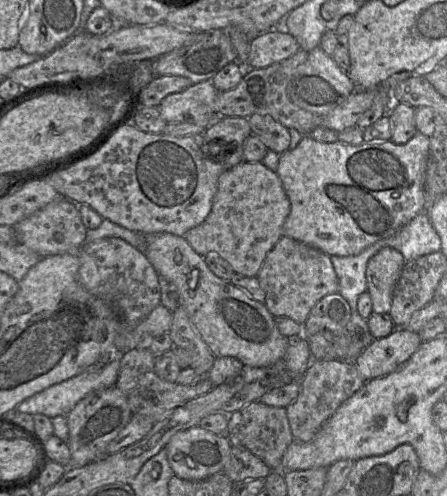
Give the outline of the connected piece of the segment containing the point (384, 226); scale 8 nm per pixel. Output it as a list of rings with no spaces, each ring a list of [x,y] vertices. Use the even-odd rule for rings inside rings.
[[[419,132],[403,145],[390,140],[362,145],[340,141],[323,143],[303,136],[294,149],[280,154],[276,170],[291,204],[291,211],[283,224],[283,236],[329,256],[357,255],[375,242],[393,236],[426,210],[424,182],[429,145],[429,138]]]

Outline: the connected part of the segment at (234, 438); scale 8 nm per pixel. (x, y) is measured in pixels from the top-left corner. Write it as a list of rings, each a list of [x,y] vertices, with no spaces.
[[[259,400],[228,415],[227,438],[232,446],[243,447],[260,458],[272,471],[281,471],[282,457],[293,442],[286,408],[268,406]]]

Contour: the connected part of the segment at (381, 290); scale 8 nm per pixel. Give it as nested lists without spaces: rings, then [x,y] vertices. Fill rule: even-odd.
[[[383,248],[368,261],[366,281],[372,312],[390,312],[393,292],[405,262],[403,255],[393,248]]]

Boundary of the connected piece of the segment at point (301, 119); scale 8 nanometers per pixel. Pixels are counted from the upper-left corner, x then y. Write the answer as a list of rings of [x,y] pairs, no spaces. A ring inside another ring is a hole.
[[[299,50],[290,58],[266,68],[245,70],[244,76],[233,89],[219,92],[214,102],[214,112],[219,116],[244,117],[252,114],[268,115],[287,129],[294,128],[302,135],[310,135],[320,127],[320,117],[295,105],[289,98],[287,86],[297,68],[308,58],[308,51]]]

